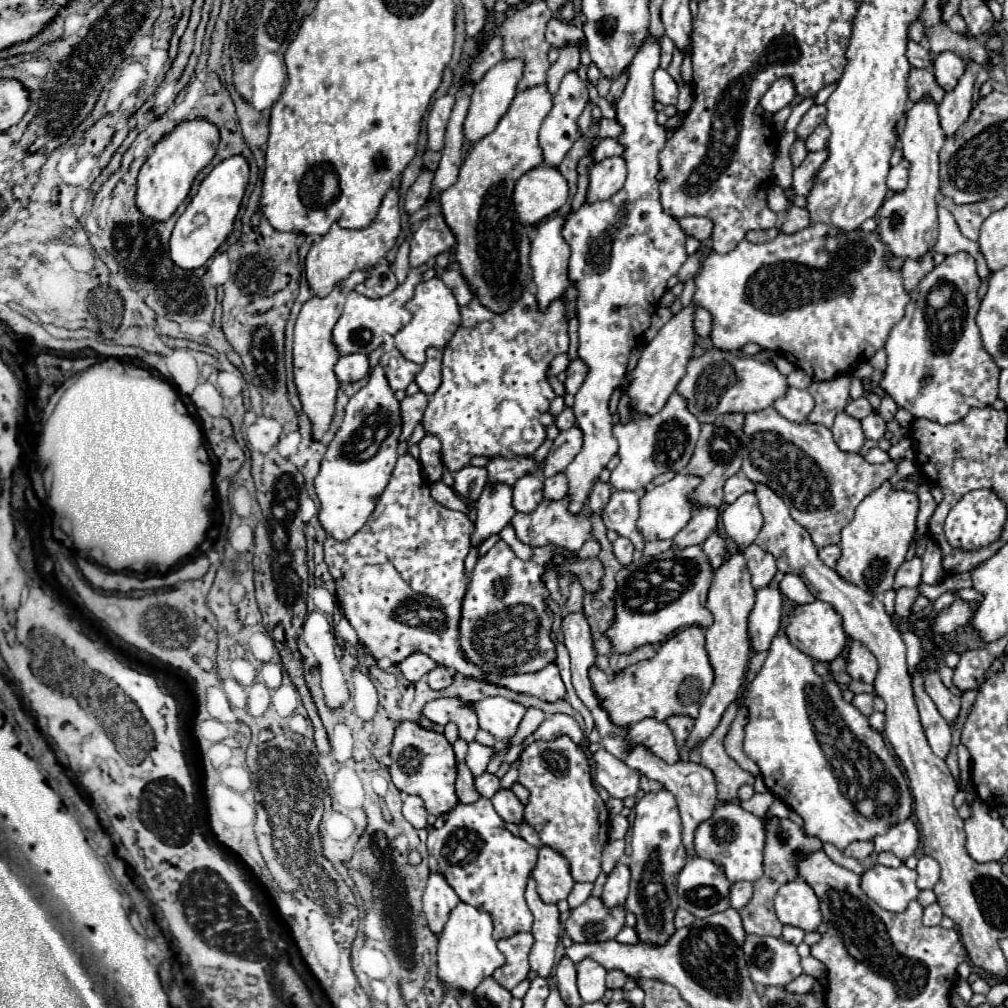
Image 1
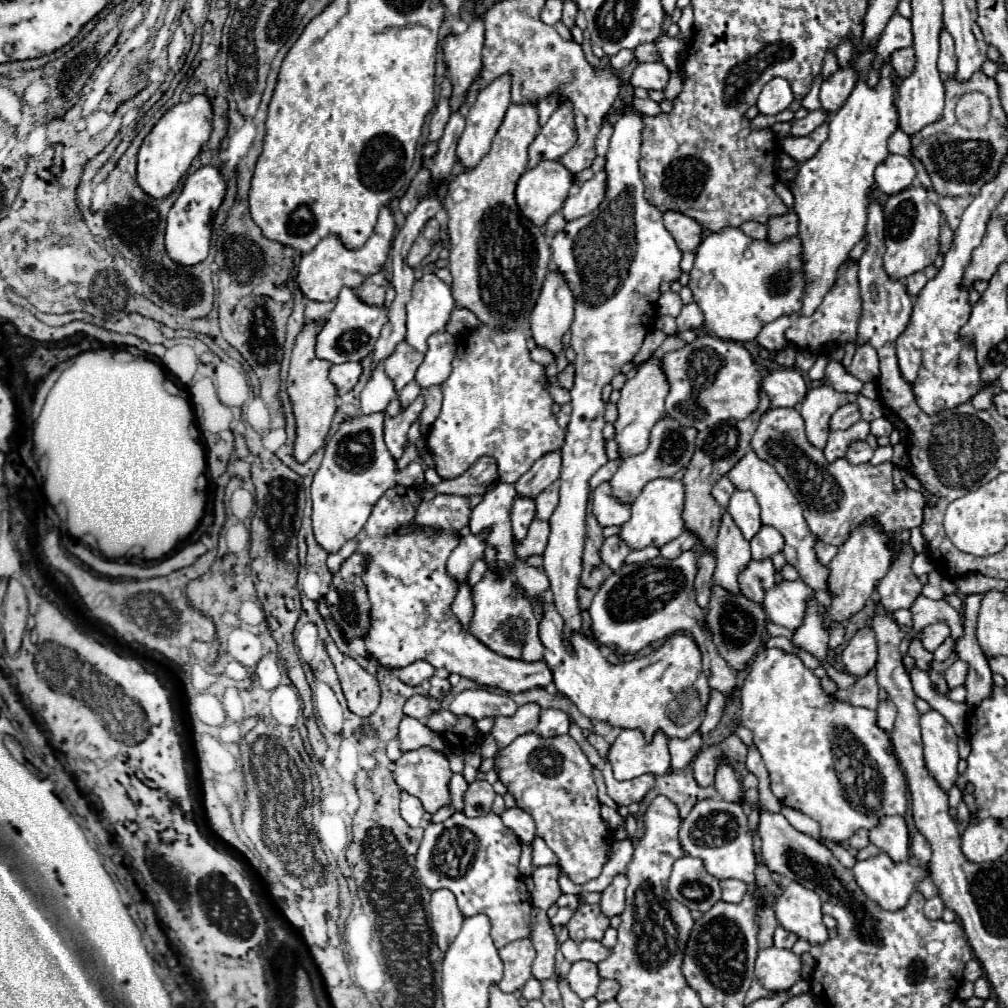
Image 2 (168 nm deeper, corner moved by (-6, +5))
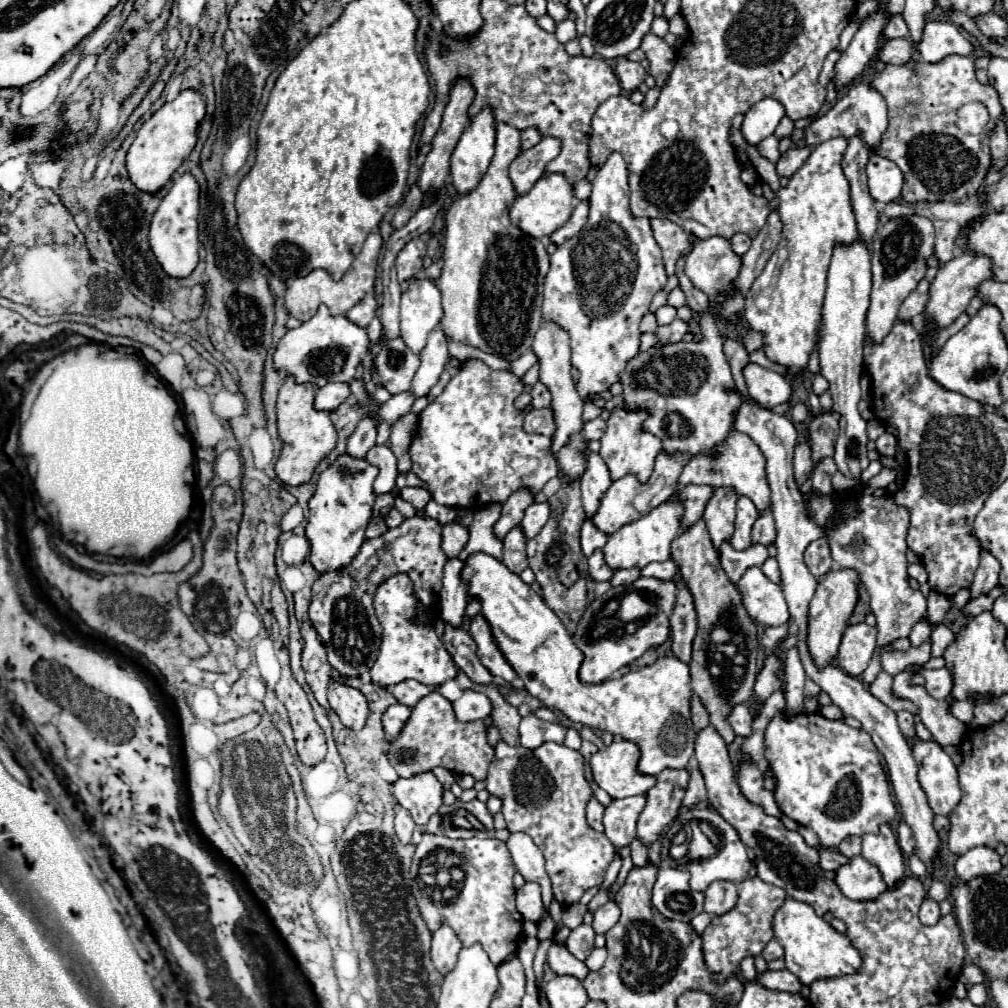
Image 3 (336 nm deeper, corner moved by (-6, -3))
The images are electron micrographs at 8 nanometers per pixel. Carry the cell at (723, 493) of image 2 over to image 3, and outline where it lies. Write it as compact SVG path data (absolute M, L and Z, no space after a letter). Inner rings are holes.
M692 484L680 490L680 500L684 502L682 526L692 526L694 522L700 520L706 508L706 500L710 500L710 496L714 496L714 486L694 486Z

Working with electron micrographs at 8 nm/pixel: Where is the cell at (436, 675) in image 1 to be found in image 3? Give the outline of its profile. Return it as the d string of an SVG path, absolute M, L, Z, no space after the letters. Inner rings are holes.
M438 690L426 694L412 708L412 716L406 728L390 744L390 760L398 770L398 776L402 778L410 778L414 774L432 770L436 766L444 766L452 772L472 774L476 780L484 780L492 758L494 758L494 748L486 740L484 722L480 722L480 726L458 722L452 710L452 702L446 700Z

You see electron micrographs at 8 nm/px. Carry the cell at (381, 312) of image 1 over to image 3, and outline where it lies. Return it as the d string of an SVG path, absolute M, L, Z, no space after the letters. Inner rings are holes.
M322 304L308 322L286 332L276 348L274 366L280 372L292 374L298 382L314 382L316 386L328 382L350 382L368 346L370 340L364 328L358 328L358 324L346 320L346 316L330 316L330 310Z

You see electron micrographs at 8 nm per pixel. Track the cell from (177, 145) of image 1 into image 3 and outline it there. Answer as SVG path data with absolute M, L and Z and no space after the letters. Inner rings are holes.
M184 90L178 94L176 100L166 102L150 120L142 124L126 156L126 168L128 168L130 180L142 192L158 192L170 182L172 174L194 150L198 140L200 120L204 118L204 114L206 114L204 96L198 94L196 90Z

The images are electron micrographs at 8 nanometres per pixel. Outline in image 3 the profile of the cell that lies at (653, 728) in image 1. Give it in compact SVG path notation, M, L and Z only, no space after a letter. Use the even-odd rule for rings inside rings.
M614 740L590 758L592 776L612 798L646 794L654 786L656 776L642 776L642 772L638 772L638 760L640 750L634 742Z

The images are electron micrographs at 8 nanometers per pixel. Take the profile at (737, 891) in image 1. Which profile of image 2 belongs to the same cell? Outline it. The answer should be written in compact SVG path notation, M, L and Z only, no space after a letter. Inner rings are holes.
M722 880L720 890L722 890L722 900L724 902L740 902L742 896L746 894L746 884L740 880Z

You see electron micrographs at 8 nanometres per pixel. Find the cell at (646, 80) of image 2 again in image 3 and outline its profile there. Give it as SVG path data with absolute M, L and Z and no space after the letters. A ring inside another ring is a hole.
M616 58L616 68L614 72L618 74L618 80L620 80L620 86L626 90L626 92L634 92L640 88L640 84L646 80L648 72L646 68L640 64L640 62L630 62L626 58Z

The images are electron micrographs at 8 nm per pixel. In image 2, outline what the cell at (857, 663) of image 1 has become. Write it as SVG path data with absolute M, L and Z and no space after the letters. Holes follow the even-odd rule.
M870 626L860 628L842 652L842 662L852 676L866 676L878 660L878 644Z

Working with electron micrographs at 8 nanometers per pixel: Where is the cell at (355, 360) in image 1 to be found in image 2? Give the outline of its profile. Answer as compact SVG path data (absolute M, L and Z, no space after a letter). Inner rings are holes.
M360 362L354 364L336 364L330 368L330 382L336 386L336 390L352 390L362 374Z

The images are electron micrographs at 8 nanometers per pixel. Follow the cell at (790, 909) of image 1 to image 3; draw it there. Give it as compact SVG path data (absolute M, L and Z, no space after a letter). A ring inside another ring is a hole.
M788 896L782 908L778 908L778 912L774 914L772 928L774 928L774 938L782 944L786 952L784 954L786 968L792 974L796 974L802 984L810 986L818 978L852 974L862 964L862 958L858 950L850 944L850 940L844 934L834 932L834 928L828 922L824 922L820 916L816 916L814 908L810 908L810 904L806 902Z

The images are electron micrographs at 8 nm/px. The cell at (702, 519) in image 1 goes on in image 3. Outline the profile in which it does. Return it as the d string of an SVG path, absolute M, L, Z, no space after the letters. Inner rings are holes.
M672 558L666 562L654 562L654 564L648 564L646 568L642 568L642 576L654 576L660 580L672 580L676 572L678 572L678 564L674 564Z

